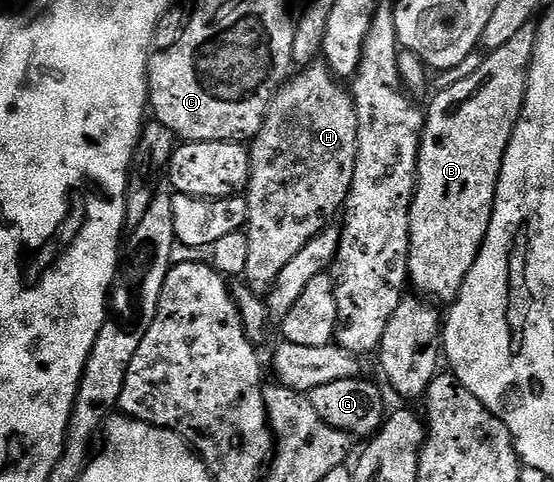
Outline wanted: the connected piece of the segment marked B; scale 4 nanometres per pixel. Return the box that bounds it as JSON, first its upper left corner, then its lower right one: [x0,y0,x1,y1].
[406,23,537,302]

